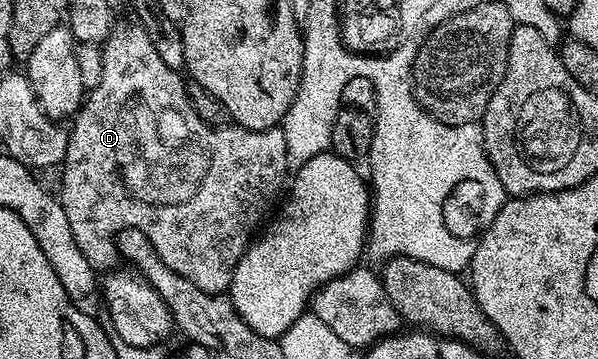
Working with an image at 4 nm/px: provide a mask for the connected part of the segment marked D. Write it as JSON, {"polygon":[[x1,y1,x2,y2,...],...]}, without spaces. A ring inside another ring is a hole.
{"polygon":[[137,21,126,23,123,27,122,24,115,26,106,42,101,44,101,49,104,73,100,73,100,85,89,88,88,94,83,98,82,106,78,109,78,114,73,116,74,128,72,126,69,128,68,149,64,161,60,164,60,172,62,171,60,202,64,209,64,217,68,217,68,225,72,225,72,237,76,237,76,245,80,245,80,253,84,253,84,257,88,257,95,272,109,272,117,264,114,262,119,262,120,259,116,242,118,234,129,227,140,229,140,233,144,233,148,237,148,241,152,241,160,261,164,261,164,265,168,265,168,269,180,273,180,277,192,281,205,291,229,292,232,273,236,269,240,257,250,246,256,232,263,226,264,220,267,218,266,210,273,205,274,198,278,194,280,194,279,196,283,194,284,184,288,179,288,141,284,139,281,126,269,127,267,131,249,131,247,127,237,125,210,127,200,119,196,109,193,108,193,101,189,99,186,92,187,80,181,79,175,68,164,65,160,53,156,53,156,45,152,45,152,37,148,37,142,24]]}

